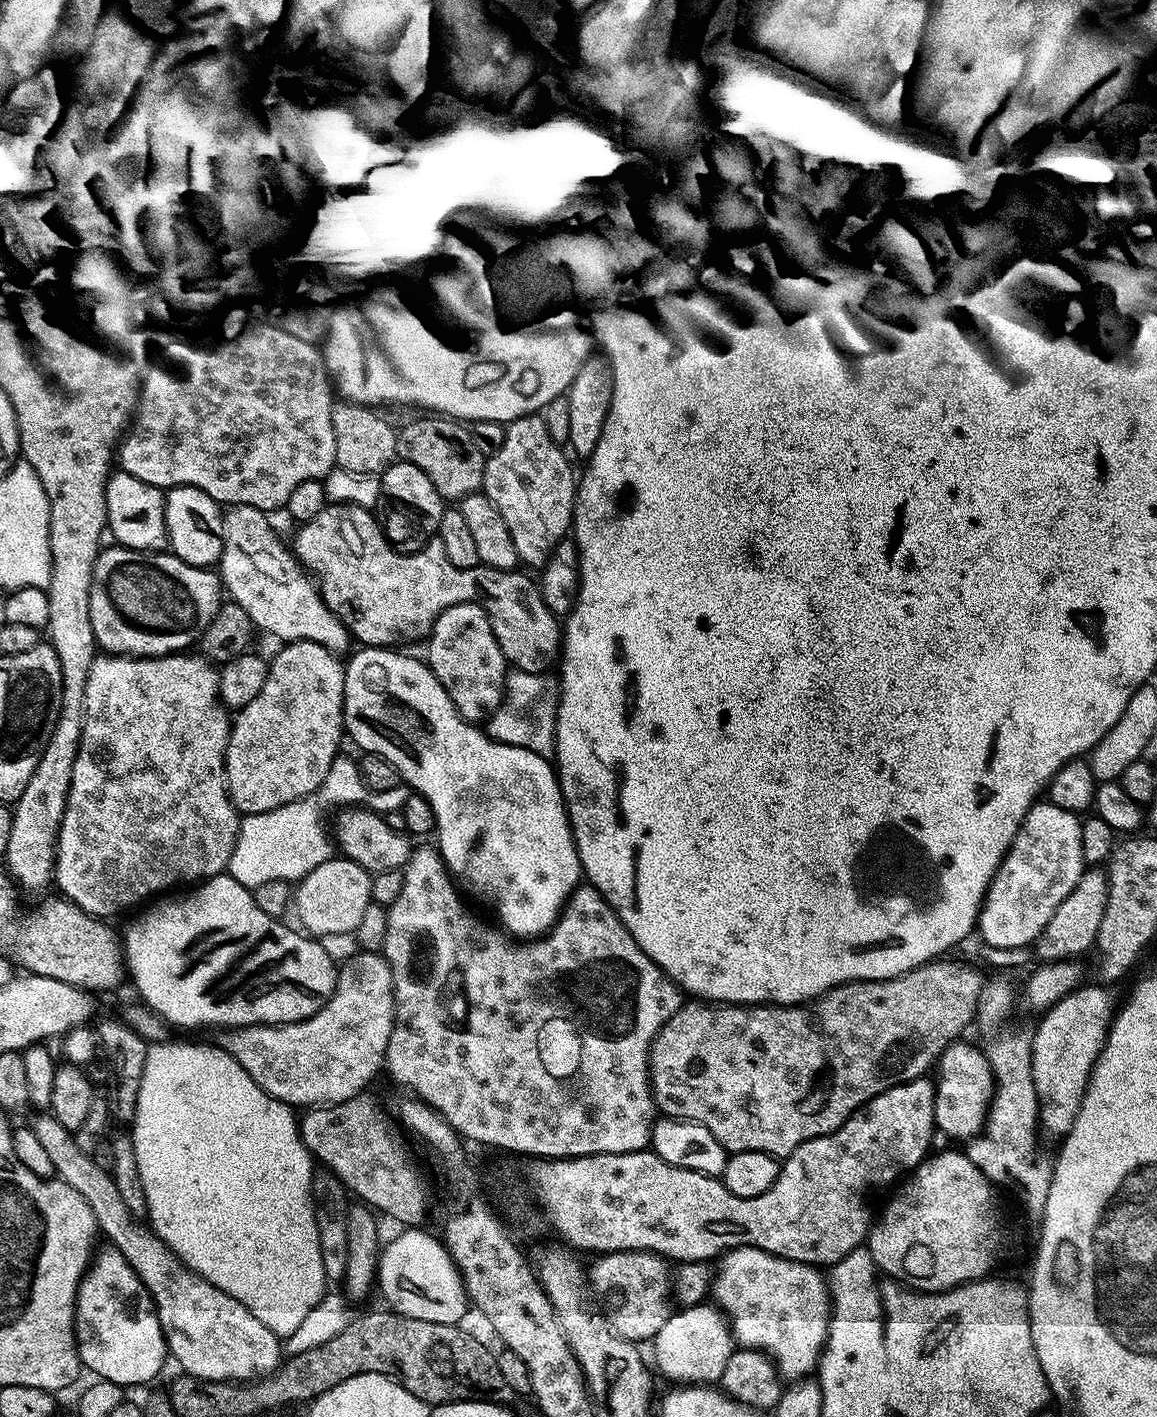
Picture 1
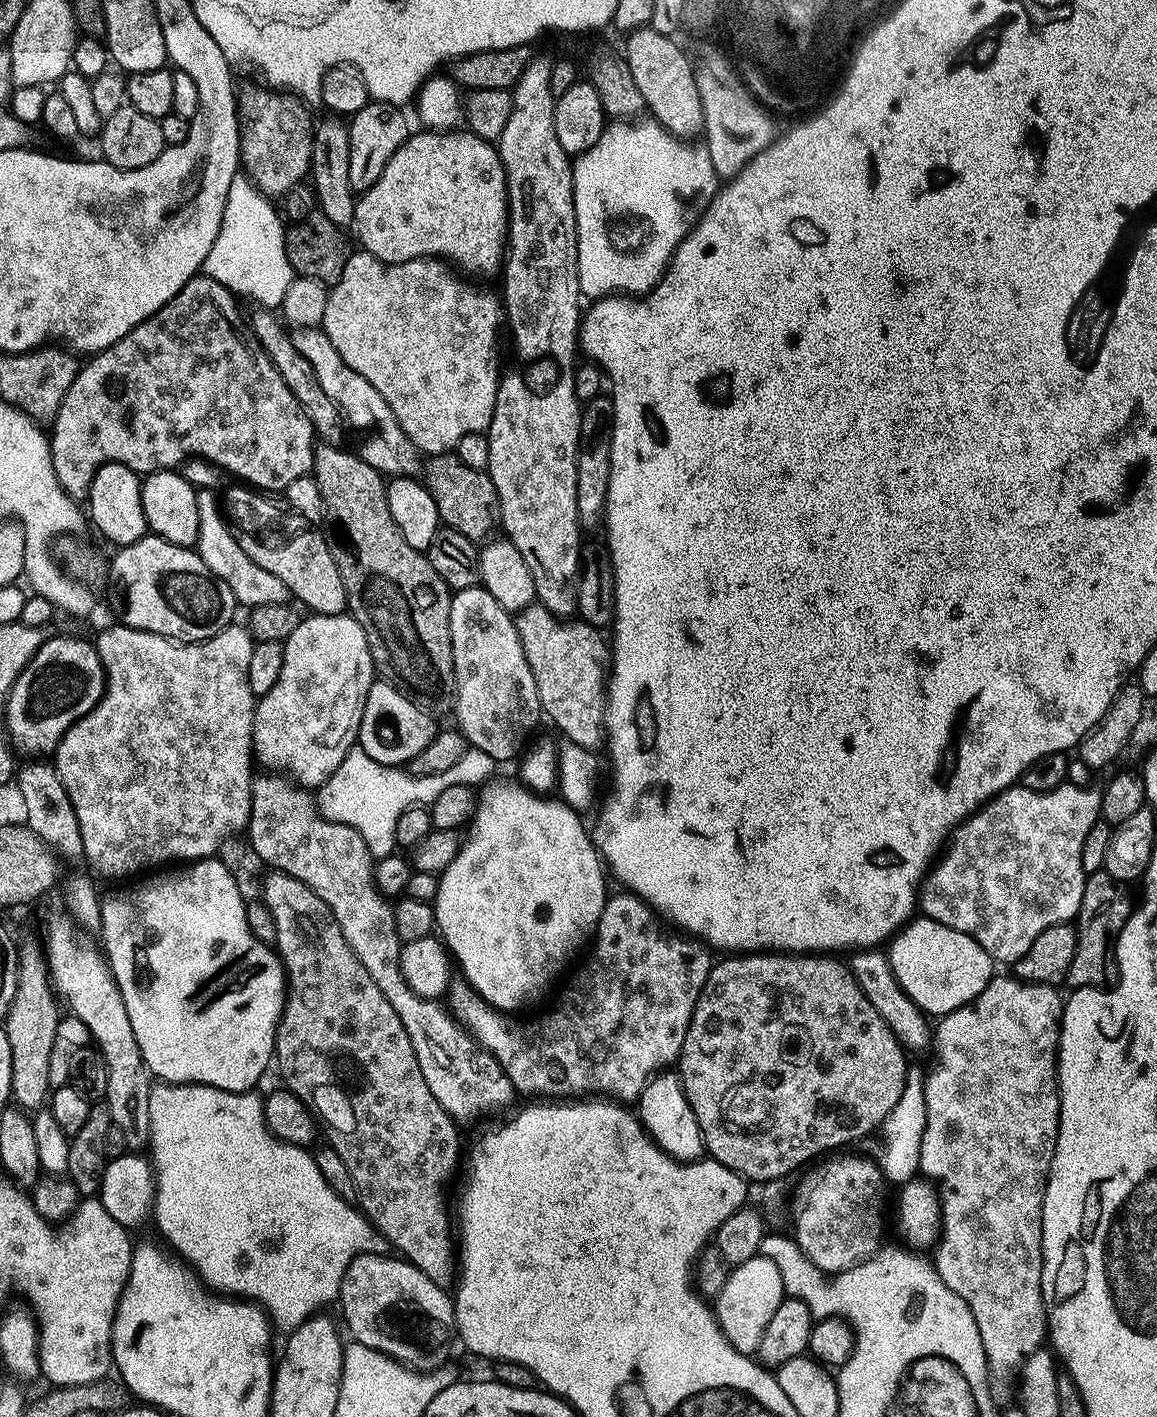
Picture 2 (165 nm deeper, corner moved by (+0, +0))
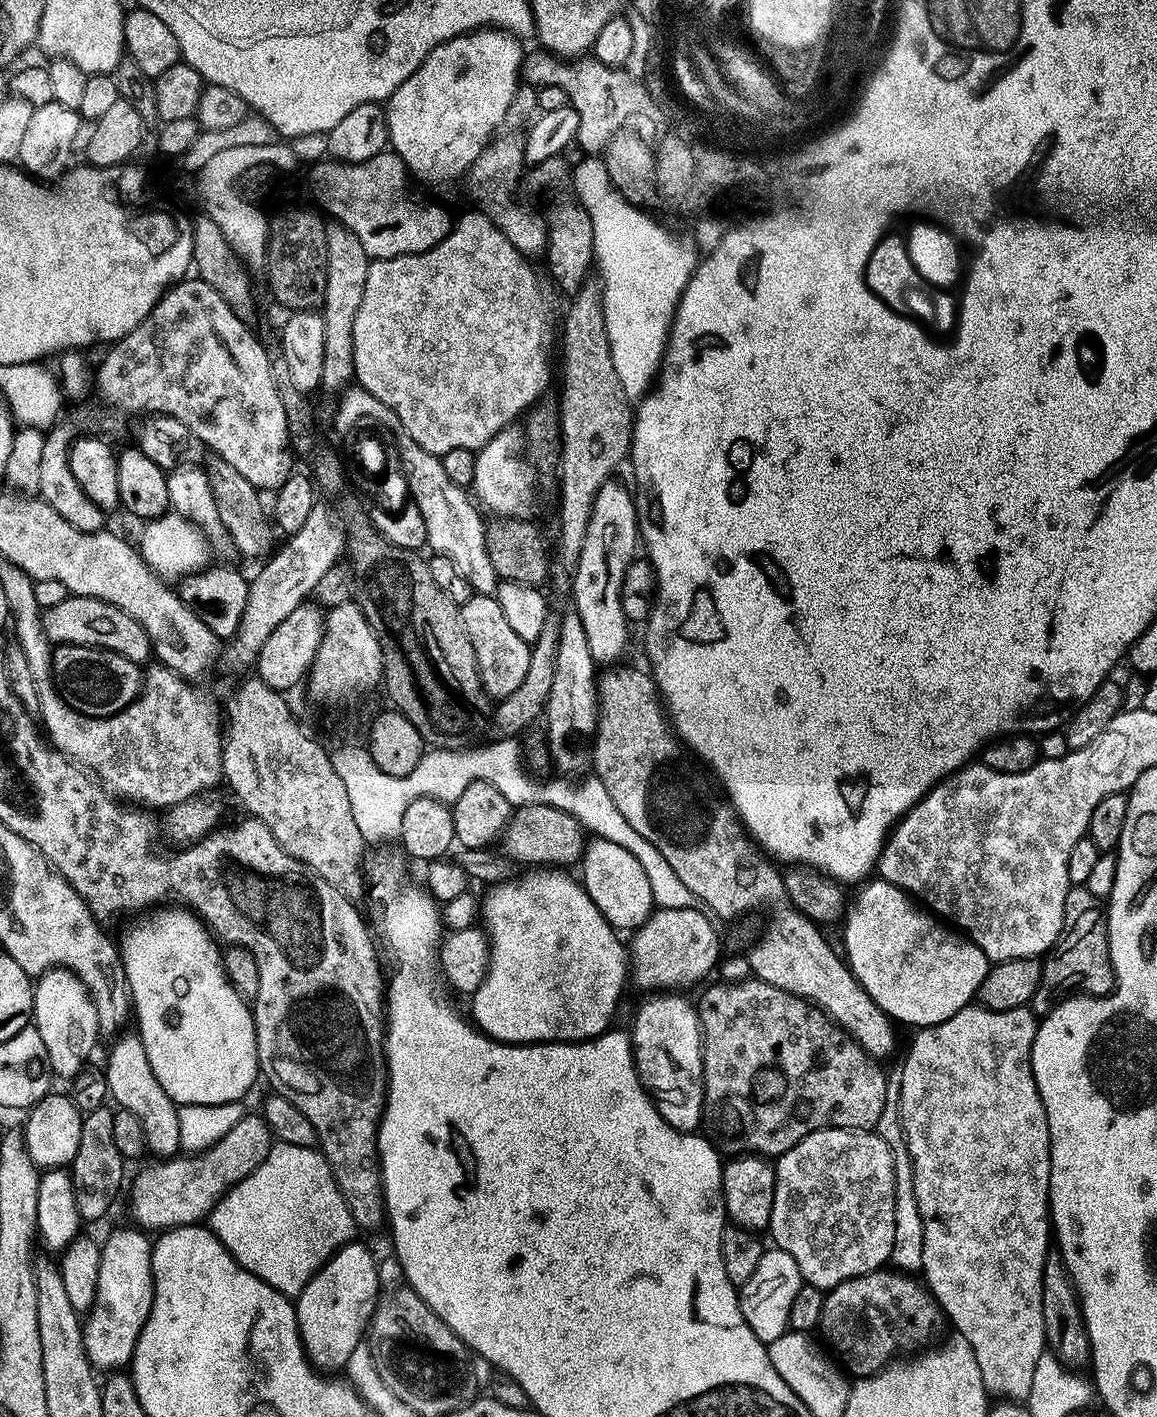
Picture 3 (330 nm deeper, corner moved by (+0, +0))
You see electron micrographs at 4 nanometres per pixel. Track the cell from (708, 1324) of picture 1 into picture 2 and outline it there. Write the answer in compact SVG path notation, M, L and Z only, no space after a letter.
M758 1254L729 1271L722 1290L714 1298L716 1321L724 1331L724 1336L738 1351L752 1354L762 1342L762 1330L766 1330L770 1318L774 1318L774 1310L778 1310L785 1298L778 1266L770 1262L770 1258Z

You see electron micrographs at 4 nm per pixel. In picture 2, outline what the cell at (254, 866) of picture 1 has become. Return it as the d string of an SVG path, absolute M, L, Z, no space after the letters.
M354 746L342 758L342 766L330 774L330 778L321 784L314 799L320 813L330 822L338 822L358 830L366 842L373 858L393 855L396 848L394 826L398 826L398 818L402 818L402 810L417 806L430 806L446 786L466 784L480 786L491 781L494 762L477 748L469 747L464 757L442 774L416 777L398 766L389 766L374 762L366 750Z

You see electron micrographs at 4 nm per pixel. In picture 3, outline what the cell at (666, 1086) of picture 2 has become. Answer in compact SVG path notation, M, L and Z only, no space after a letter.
M656 994L636 1012L636 1021L630 1027L632 1056L636 1059L636 1072L644 1089L656 1104L656 1109L679 1132L695 1133L704 1119L704 1041L700 1038L700 1013L697 1005L684 994Z

